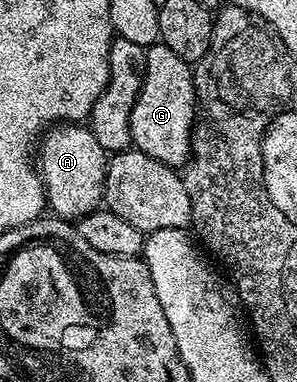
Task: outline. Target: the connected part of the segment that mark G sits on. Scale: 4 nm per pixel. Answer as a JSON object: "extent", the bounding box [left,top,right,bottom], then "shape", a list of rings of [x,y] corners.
{"extent":[131,44,197,168],"shape":[[[154,44],[145,52],[145,78],[141,82],[139,100],[131,110],[133,146],[147,156],[174,168],[188,163],[193,148],[193,132],[197,113],[197,93],[193,87],[193,70],[171,48]]]}

